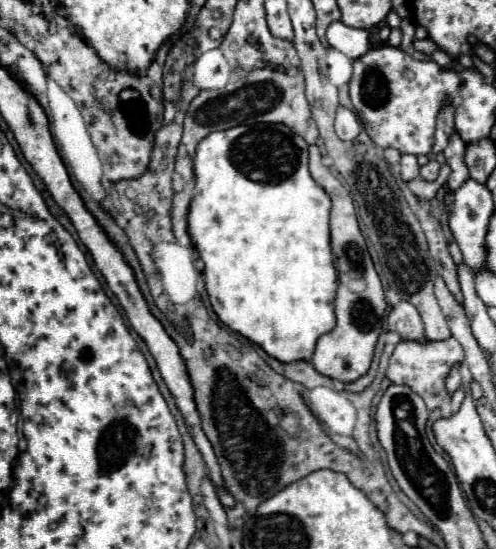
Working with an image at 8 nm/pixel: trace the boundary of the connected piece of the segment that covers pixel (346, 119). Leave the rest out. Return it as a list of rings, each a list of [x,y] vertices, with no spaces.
[[[339,107],[337,109],[337,117],[335,117],[335,133],[339,139],[343,141],[353,141],[361,131],[361,123],[359,123],[359,117],[345,109],[345,107]]]

